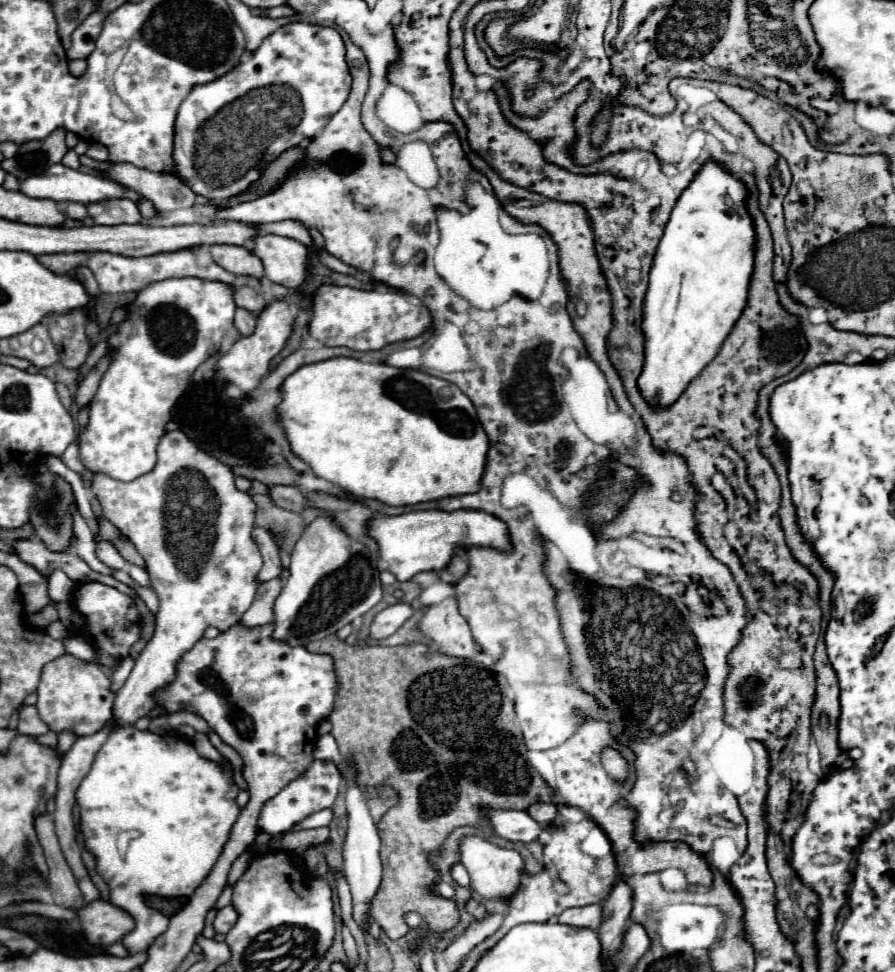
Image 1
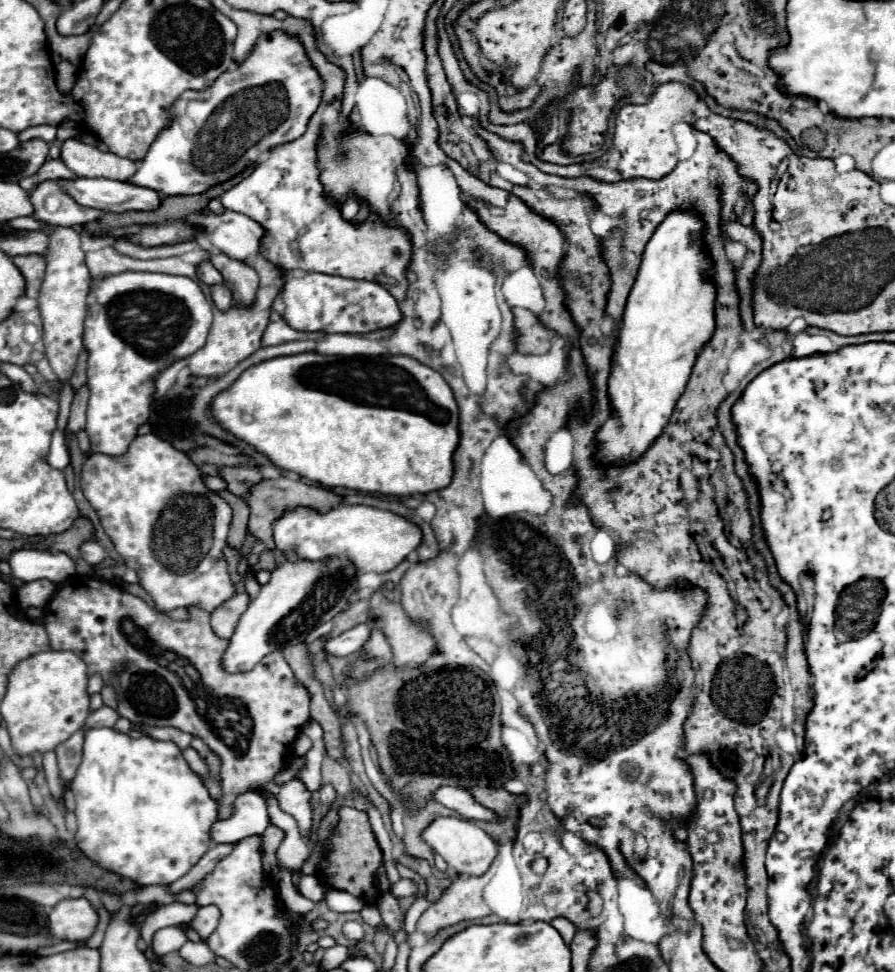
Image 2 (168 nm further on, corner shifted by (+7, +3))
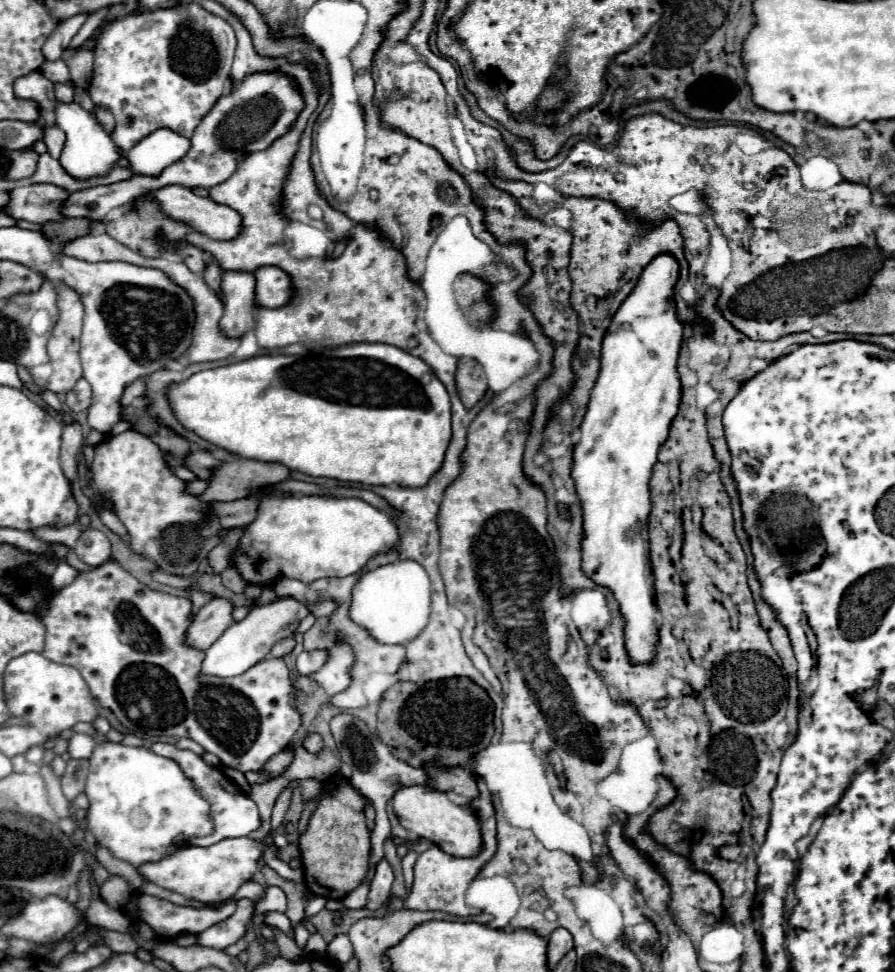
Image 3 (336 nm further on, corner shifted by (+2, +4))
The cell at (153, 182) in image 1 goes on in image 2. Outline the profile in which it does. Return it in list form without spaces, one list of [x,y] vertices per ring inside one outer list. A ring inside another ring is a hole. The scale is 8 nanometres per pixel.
[[[69,138],[61,144],[61,160],[81,178],[127,180],[137,170],[133,160],[115,156],[113,152],[101,152],[97,146],[89,146],[77,138]]]

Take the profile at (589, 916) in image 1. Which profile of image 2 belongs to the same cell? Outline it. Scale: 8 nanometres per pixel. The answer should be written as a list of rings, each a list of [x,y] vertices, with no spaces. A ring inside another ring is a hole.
[[[555,918],[553,922],[551,922],[551,926],[563,936],[563,942],[565,944],[571,944],[571,940],[573,940],[573,936],[575,936],[575,926],[567,920],[567,918]]]

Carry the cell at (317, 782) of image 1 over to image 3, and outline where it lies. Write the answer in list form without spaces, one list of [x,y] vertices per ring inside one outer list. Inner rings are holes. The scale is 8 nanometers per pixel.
[[[154,743],[152,745],[152,751],[156,751],[158,755],[176,759],[180,763],[184,775],[188,775],[188,779],[192,779],[192,783],[196,783],[196,787],[200,789],[200,793],[204,795],[204,799],[208,799],[208,803],[212,805],[210,811],[212,811],[212,821],[214,821],[214,833],[212,835],[206,835],[206,837],[198,837],[198,839],[180,839],[180,845],[208,847],[208,845],[214,845],[214,843],[218,843],[222,839],[228,839],[228,837],[246,837],[252,831],[260,829],[262,819],[260,819],[260,813],[258,813],[258,805],[246,793],[240,793],[240,789],[236,789],[226,779],[226,775],[220,769],[208,767],[202,761],[200,755],[196,755],[192,751],[180,751],[174,745],[170,745],[170,743]]]

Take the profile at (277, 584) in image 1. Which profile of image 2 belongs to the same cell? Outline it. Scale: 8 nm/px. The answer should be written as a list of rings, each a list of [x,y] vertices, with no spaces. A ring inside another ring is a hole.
[[[243,592],[243,594],[233,596],[231,600],[225,600],[219,608],[215,608],[215,612],[211,612],[211,628],[215,636],[229,640],[239,616],[247,610],[249,602],[251,602],[249,596]]]

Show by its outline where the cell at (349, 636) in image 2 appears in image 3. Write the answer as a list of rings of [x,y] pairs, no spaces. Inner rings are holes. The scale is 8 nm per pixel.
[[[316,649],[316,651],[304,651],[298,661],[296,661],[296,667],[302,675],[308,675],[308,673],[314,673],[318,671],[328,659],[328,651],[326,649]]]

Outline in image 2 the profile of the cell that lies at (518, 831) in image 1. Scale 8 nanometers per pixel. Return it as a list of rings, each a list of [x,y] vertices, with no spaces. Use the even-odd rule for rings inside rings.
[[[443,786],[433,792],[433,798],[443,806],[455,810],[459,816],[469,820],[497,820],[497,814],[483,808],[467,790],[455,786]]]

